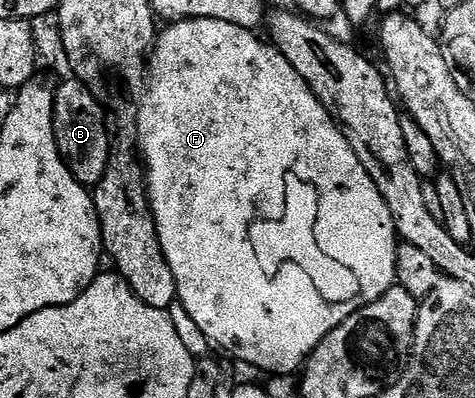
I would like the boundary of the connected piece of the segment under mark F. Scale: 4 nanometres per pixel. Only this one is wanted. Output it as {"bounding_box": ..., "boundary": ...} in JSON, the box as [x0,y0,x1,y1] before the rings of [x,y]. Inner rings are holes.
{"bounding_box":[140,18,398,375],"boundary":[[[184,18],[181,22],[173,22],[165,25],[165,27],[165,30],[163,27],[159,31],[156,44],[152,47],[148,64],[150,81],[146,86],[144,101],[140,103],[140,152],[148,175],[148,202],[152,205],[152,215],[156,221],[158,240],[162,244],[166,264],[170,264],[170,272],[174,272],[177,299],[186,308],[186,312],[190,312],[194,324],[198,324],[198,328],[202,328],[202,332],[213,347],[221,346],[222,349],[229,350],[230,353],[228,354],[233,359],[239,360],[238,358],[241,358],[242,361],[249,362],[250,365],[257,366],[260,370],[265,370],[265,375],[295,375],[307,362],[308,357],[318,348],[321,340],[331,330],[338,328],[338,324],[342,324],[342,320],[346,320],[363,306],[374,304],[374,300],[382,297],[391,286],[397,285],[396,248],[398,235],[394,220],[390,216],[390,208],[386,208],[386,200],[382,196],[382,192],[378,192],[378,184],[374,184],[374,180],[370,180],[370,172],[366,172],[362,160],[358,160],[358,156],[354,156],[354,148],[350,148],[346,136],[340,131],[340,125],[332,119],[332,113],[320,103],[318,96],[314,96],[314,92],[308,87],[306,80],[302,80],[302,76],[298,76],[298,72],[294,72],[290,60],[286,60],[286,56],[282,56],[282,52],[278,52],[271,41],[265,40],[263,37],[260,39],[259,33],[242,28],[238,24],[226,24],[226,20]]]}

